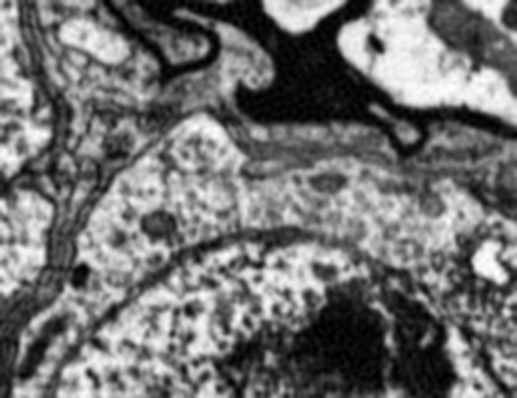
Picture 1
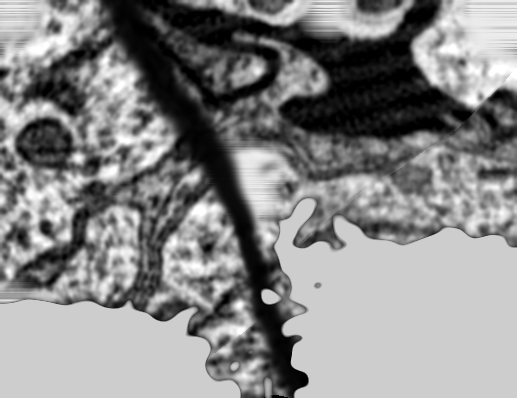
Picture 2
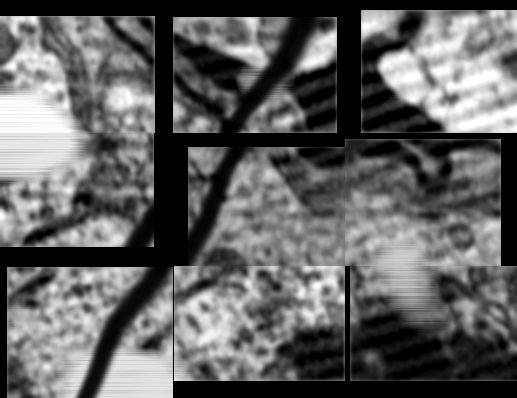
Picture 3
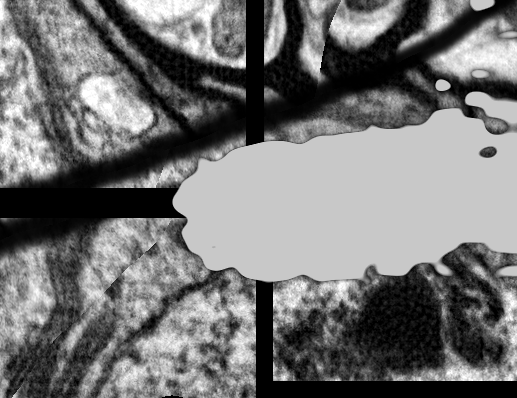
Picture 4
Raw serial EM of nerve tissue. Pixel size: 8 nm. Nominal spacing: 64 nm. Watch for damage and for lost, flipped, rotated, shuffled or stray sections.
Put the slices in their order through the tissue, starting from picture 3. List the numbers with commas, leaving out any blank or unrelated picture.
3, 1, 4, 2

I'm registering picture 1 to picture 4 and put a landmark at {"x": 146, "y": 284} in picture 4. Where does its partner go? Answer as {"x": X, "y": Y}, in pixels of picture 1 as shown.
{"x": 110, "y": 272}

